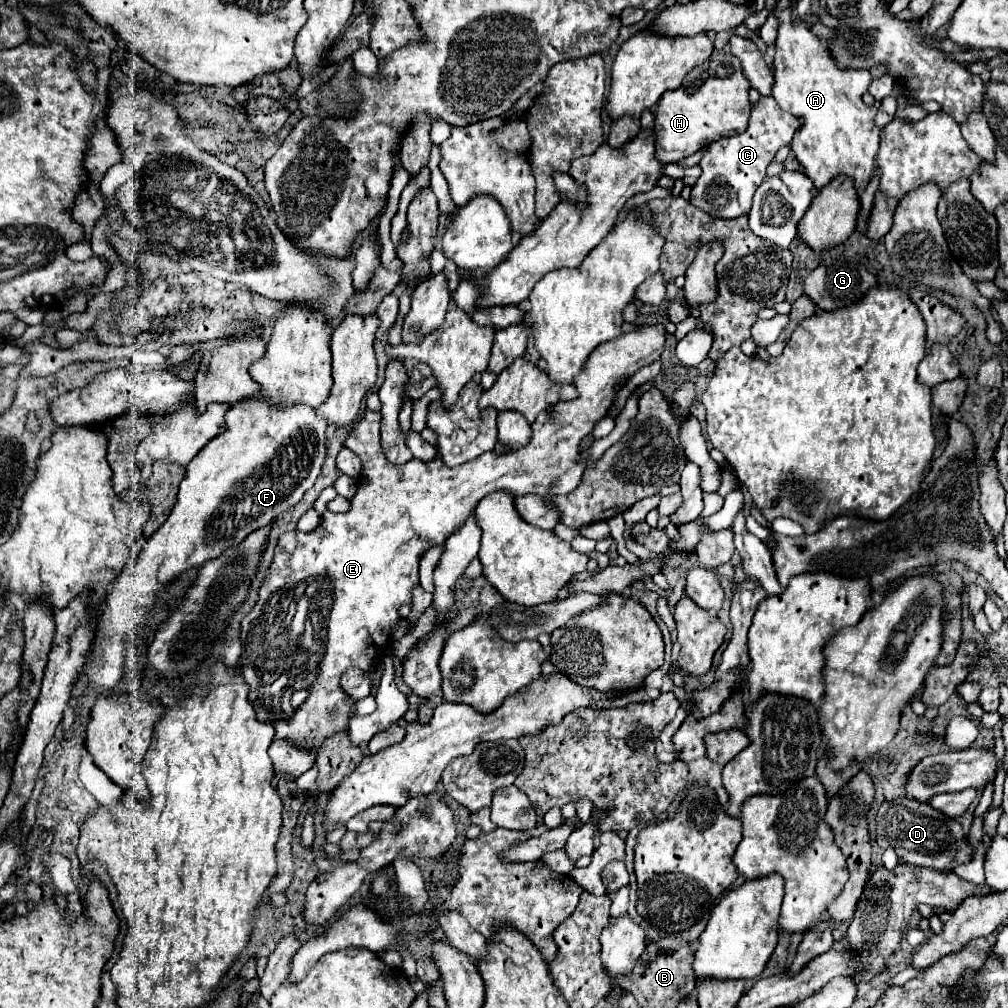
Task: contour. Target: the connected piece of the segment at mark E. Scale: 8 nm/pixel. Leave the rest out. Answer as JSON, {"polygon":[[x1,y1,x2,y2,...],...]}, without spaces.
{"polygon":[[660,322,642,324,634,332,604,342,590,354,582,374,578,374,578,384,582,384,580,396,570,402,558,402,550,414,538,414,532,424,534,436,528,446,506,454,486,452,456,468,448,468,442,458,438,458,438,452,430,462,412,460,404,466,390,464,381,446,381,413,366,410,362,414,344,442,344,446,362,460,358,492,350,500,350,510,344,514,324,512,320,524,312,532,294,530,278,538,272,564,258,590,258,602,242,620,242,676,250,686,250,702,258,718,274,726,278,740,284,738,302,748,318,750,326,738,346,728,346,718,354,704,342,692,340,676,348,668,368,670,372,660,386,656,388,646,392,644,392,640,388,640,390,628,400,618,398,608,412,602,412,588,418,584,420,554,446,542,446,538,468,520,480,498,490,492,508,490,514,496,560,496,578,488,584,474,578,452,580,440,608,414,616,396,616,386,628,382,636,370,656,362,664,352,664,344,666,328]]}

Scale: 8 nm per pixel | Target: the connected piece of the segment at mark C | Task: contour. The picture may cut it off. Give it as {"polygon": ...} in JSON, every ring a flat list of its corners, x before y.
{"polygon":[[760,98,760,102,752,108,746,132,712,142,712,146,708,146,708,150,700,158,698,164,702,168,702,174,692,186,690,204,702,208,714,218,736,218,748,214,752,206,752,196,762,184,768,164,782,146,792,144,792,136,796,130,798,120,784,112,774,102,774,98]]}

